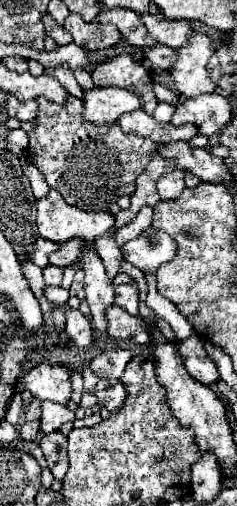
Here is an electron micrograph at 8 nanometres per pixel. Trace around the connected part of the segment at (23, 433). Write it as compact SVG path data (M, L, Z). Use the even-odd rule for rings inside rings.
M26 421L20 427L20 437L24 441L36 441L38 439L38 431L40 431L40 421Z

